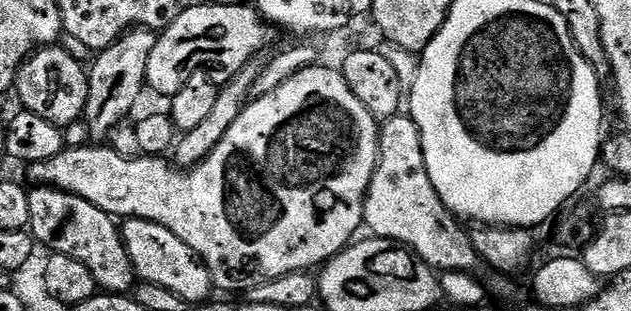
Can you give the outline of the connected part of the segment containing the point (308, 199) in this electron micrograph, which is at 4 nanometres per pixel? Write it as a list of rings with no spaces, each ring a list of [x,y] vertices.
[[[315,64],[304,68],[300,72],[296,72],[296,76],[284,80],[284,84],[280,84],[280,88],[268,92],[268,96],[253,99],[243,108],[242,114],[234,121],[232,128],[228,128],[228,132],[224,132],[224,140],[220,140],[220,144],[216,144],[214,151],[193,168],[187,170],[175,168],[162,156],[122,158],[109,145],[87,144],[63,148],[52,160],[29,163],[30,178],[38,186],[49,186],[80,196],[84,200],[88,200],[88,204],[100,208],[115,219],[143,218],[168,228],[168,232],[180,236],[180,240],[184,240],[184,244],[188,244],[188,248],[194,250],[194,255],[208,268],[210,281],[217,289],[219,286],[222,290],[246,292],[252,286],[258,286],[261,282],[271,282],[280,276],[313,271],[351,245],[352,239],[355,237],[353,234],[358,229],[360,231],[363,229],[364,200],[372,176],[378,167],[378,136],[380,133],[379,119],[374,118],[372,112],[368,112],[368,108],[364,108],[364,104],[360,104],[356,92],[352,92],[352,88],[348,88],[348,80],[344,80],[341,69],[334,67],[333,70],[330,66],[322,65]]]

